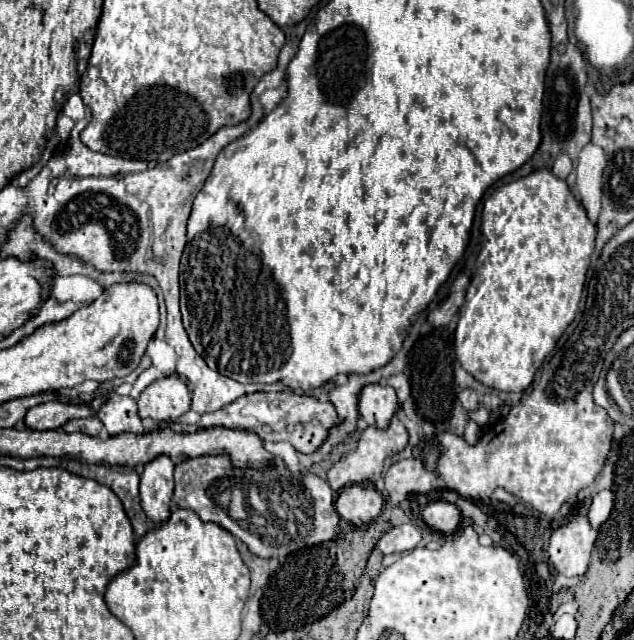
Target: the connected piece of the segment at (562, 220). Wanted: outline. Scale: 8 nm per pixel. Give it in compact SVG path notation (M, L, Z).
M547 167L501 185L489 195L483 203L481 251L455 329L455 353L467 373L497 391L523 391L531 385L543 359L555 349L559 337L575 319L595 247L595 233L597 227L589 221L583 205L571 195L567 183Z

